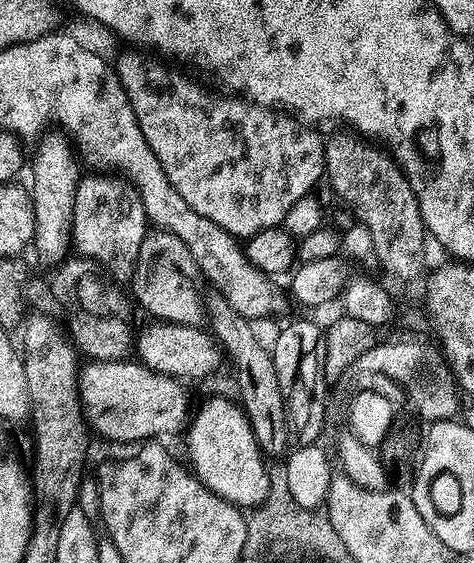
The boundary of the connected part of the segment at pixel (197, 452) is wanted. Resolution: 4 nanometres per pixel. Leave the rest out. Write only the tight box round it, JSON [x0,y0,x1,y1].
[183,399,271,509]

